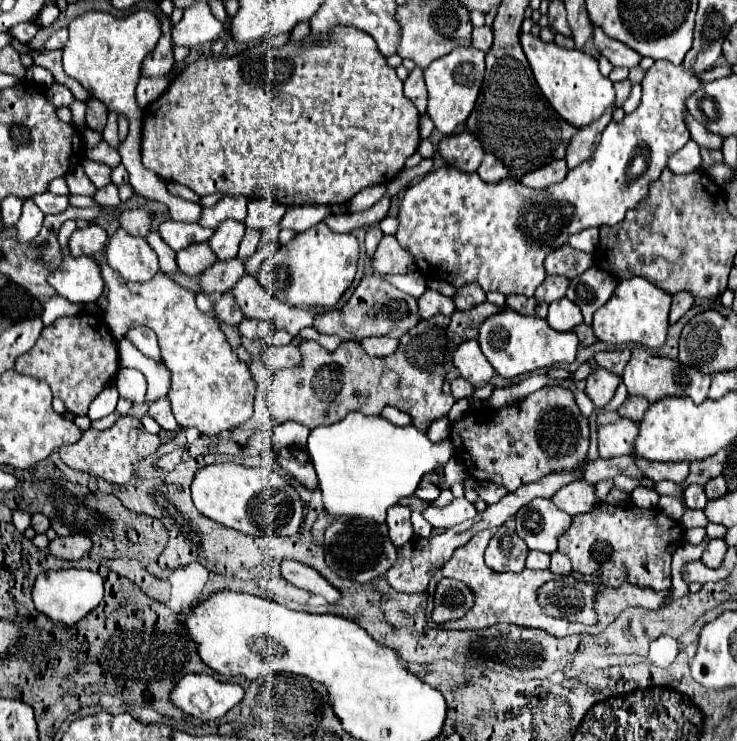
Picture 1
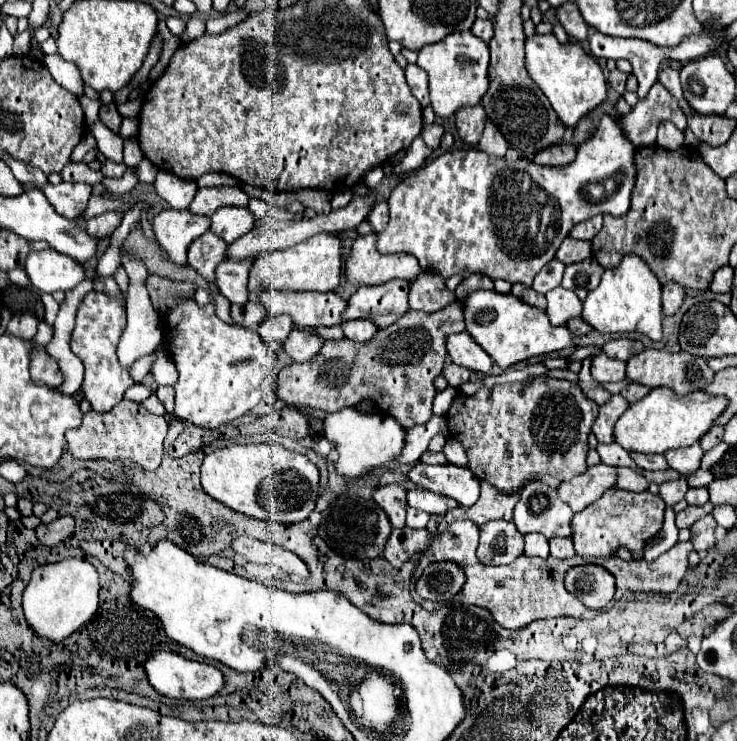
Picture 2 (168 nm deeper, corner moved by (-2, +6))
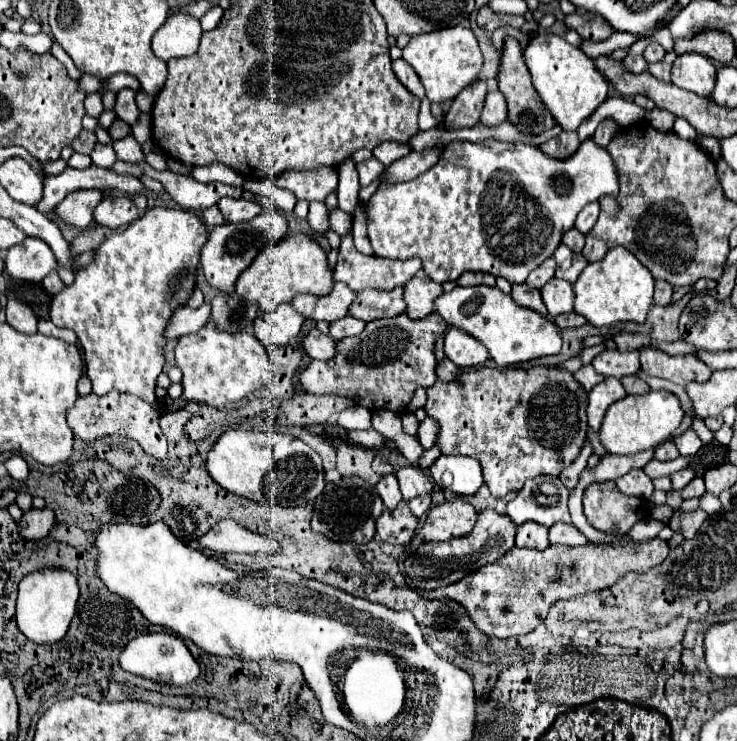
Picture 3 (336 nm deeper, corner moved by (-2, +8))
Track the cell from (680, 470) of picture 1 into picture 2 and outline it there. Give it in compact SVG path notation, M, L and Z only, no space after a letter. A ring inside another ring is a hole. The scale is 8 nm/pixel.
M696 441L688 449L670 449L670 451L664 453L668 465L682 475L692 473L694 469L698 469L700 461L702 461L702 455L704 455L704 451L700 447L700 441Z

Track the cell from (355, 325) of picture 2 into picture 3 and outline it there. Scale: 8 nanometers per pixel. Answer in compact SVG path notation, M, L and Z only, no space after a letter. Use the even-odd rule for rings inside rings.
M346 315L346 317L342 317L342 319L334 321L334 323L330 323L330 335L332 335L334 339L354 337L354 335L362 333L364 325L366 325L364 321L358 321L356 317L352 317L352 315Z

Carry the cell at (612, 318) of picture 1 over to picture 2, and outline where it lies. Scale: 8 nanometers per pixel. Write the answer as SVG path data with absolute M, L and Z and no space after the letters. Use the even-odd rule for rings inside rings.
M638 255L622 257L620 265L606 269L596 289L588 293L582 307L582 319L600 333L630 333L638 331L658 341L662 337L662 285Z

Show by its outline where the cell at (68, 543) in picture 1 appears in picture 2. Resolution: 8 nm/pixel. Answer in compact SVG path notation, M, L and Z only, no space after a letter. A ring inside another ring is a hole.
M58 517L52 523L40 523L36 529L36 537L42 545L52 547L58 545L60 541L66 541L68 537L74 535L74 519L72 517Z

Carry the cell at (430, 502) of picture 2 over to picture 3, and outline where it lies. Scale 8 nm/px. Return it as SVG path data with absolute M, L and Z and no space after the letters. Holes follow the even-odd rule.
M404 467L396 473L396 477L398 477L398 483L400 483L402 497L406 501L420 497L420 495L434 495L436 493L432 481L418 467Z

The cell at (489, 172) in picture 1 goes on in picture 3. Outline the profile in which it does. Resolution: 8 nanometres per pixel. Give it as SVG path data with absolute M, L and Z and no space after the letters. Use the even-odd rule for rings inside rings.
M490 87L480 123L488 125L488 127L496 127L496 125L500 125L504 121L506 121L506 101L504 101L504 97L502 97L502 93L498 89Z

